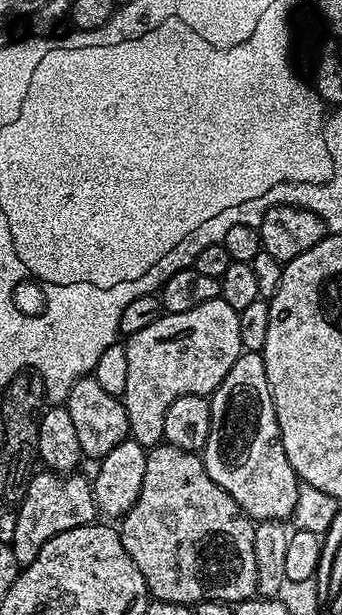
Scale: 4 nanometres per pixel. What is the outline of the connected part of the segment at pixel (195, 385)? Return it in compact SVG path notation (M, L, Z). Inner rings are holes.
M219 296L191 311L164 313L150 327L142 327L142 331L127 338L124 350L128 377L122 400L131 440L145 447L161 444L162 423L166 423L166 411L170 411L174 399L182 399L182 395L208 397L220 386L226 371L245 352L242 331L238 331L239 318L239 312Z

